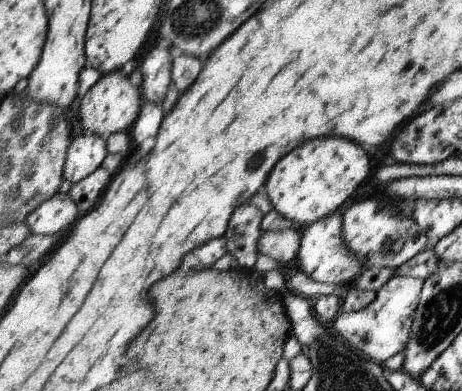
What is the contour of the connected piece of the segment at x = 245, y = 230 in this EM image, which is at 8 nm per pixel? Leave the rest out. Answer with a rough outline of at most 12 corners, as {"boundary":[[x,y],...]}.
{"boundary":[[245,204],[225,234],[227,250],[253,269],[263,234],[259,208]]}

